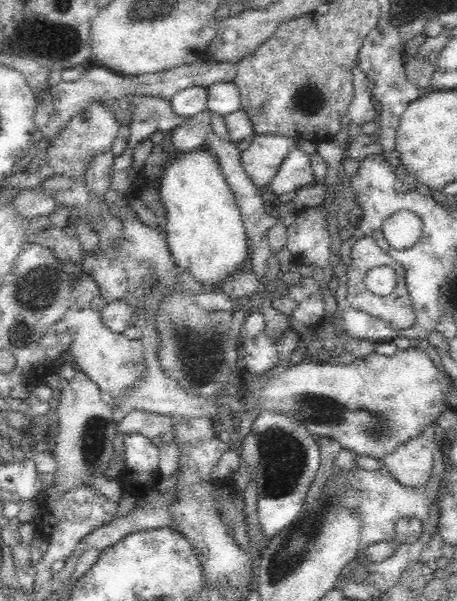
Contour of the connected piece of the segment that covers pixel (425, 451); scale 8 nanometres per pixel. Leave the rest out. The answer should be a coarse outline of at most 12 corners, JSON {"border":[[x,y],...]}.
{"border":[[437,440],[401,444],[381,462],[401,486],[429,486]]}

